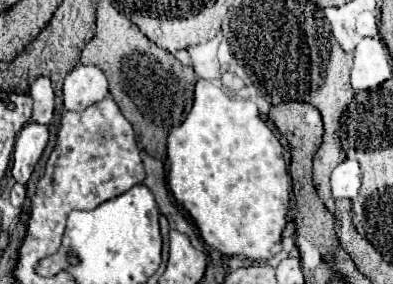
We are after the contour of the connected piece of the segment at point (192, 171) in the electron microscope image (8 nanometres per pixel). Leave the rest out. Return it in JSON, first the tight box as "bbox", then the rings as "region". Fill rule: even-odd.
{"bbox":[167,80,291,262],"region":[[[197,80],[195,84],[195,102],[193,102],[193,108],[191,112],[187,114],[185,122],[175,128],[169,138],[167,138],[167,160],[169,160],[169,176],[167,176],[167,186],[171,188],[171,194],[175,198],[175,202],[189,212],[189,216],[193,218],[193,222],[197,224],[199,228],[199,236],[201,240],[219,250],[223,256],[227,258],[247,258],[247,260],[253,260],[253,262],[269,262],[273,256],[277,256],[281,252],[281,234],[283,234],[283,228],[287,226],[287,208],[289,208],[289,188],[291,188],[291,178],[289,178],[289,172],[287,172],[287,166],[285,166],[285,160],[283,160],[283,146],[279,142],[279,138],[269,130],[269,126],[261,120],[259,116],[259,108],[251,102],[251,100],[241,100],[241,98],[229,98],[223,88],[215,82],[209,82],[209,80]]]}

